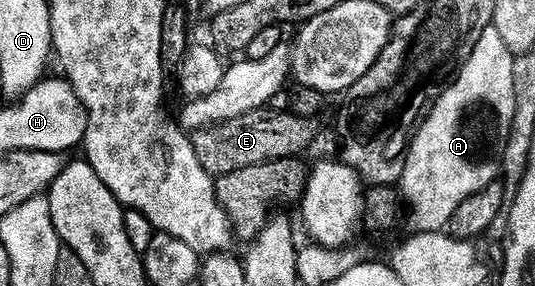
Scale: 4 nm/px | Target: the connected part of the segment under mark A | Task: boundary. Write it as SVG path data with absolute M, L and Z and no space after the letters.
M493 26L484 30L452 83L437 97L428 115L417 125L406 154L400 192L409 211L410 208L414 211L414 224L418 232L442 232L464 198L472 198L472 194L484 190L493 180L502 176L502 160L506 156L512 118L516 118L515 59L514 53L508 50L508 46L504 46L500 30Z

